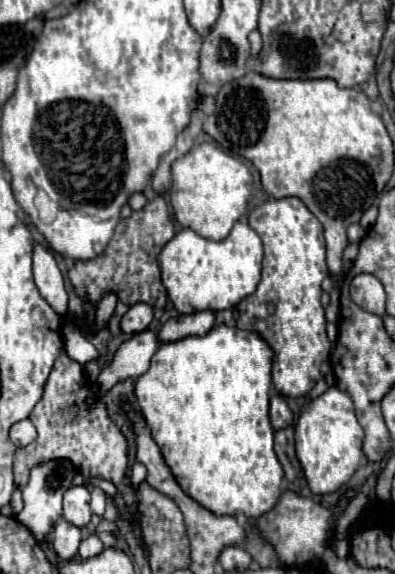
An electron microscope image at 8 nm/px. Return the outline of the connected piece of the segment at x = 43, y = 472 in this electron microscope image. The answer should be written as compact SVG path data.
M61 458L61 460L47 460L47 462L41 462L37 464L31 474L29 474L29 482L27 486L23 488L23 502L25 502L25 508L19 512L17 520L21 524L25 524L33 536L41 542L47 532L53 528L55 520L61 516L61 506L63 506L63 494L69 490L73 478L77 474L77 468L73 466L73 462Z

